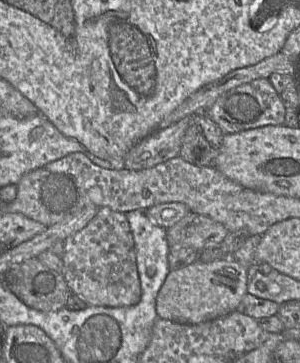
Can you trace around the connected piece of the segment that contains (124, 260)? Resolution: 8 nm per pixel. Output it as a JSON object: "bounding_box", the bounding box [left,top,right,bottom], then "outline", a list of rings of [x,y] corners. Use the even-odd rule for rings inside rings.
{"bounding_box":[63,207,141,306],"outline":[[[100,207],[81,230],[64,241],[63,277],[71,292],[88,306],[132,306],[141,298],[136,251],[129,222],[124,213]]]}

